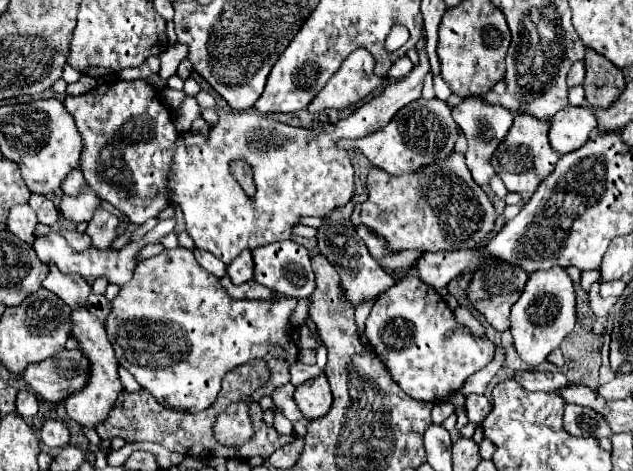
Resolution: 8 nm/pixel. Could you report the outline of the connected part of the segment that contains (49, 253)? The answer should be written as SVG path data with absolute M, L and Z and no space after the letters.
M171 218L171 220L161 220L161 222L159 222L153 230L149 230L139 242L131 242L131 244L123 246L121 250L115 250L115 248L99 250L99 248L95 248L95 246L89 246L87 250L77 252L77 250L73 250L73 248L65 242L65 238L61 238L57 232L49 232L47 236L39 236L37 242L33 242L33 248L35 248L35 252L37 252L37 256L39 256L41 262L45 262L45 264L53 262L63 274L81 274L81 276L87 278L87 280L91 280L91 278L107 278L111 284L123 286L123 284L131 282L131 278L133 278L133 272L135 272L135 268L137 268L137 256L139 256L141 248L145 248L145 246L149 246L149 244L159 244L165 234L173 232L173 228L175 228L175 218Z

